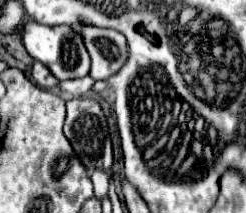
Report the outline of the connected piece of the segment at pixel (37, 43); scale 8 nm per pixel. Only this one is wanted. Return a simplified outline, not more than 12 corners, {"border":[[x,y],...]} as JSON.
{"border":[[29,20],[23,44],[57,80],[89,74],[79,32]]}

